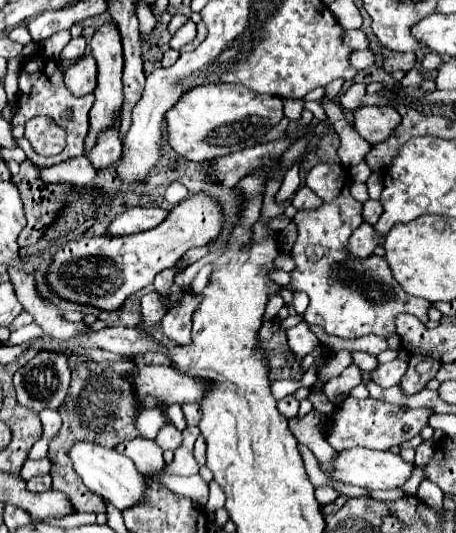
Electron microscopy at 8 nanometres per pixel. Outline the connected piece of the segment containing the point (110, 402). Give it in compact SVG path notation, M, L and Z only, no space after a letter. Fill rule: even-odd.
M84 361L72 369L72 385L68 391L68 399L60 407L62 429L60 429L58 437L50 443L48 455L52 459L52 471L50 471L50 475L54 479L52 489L68 495L72 507L76 507L78 513L102 513L104 501L96 493L88 491L88 487L84 487L82 479L72 469L72 463L68 461L66 453L68 453L70 445L80 439L88 439L92 443L100 443L106 447L116 447L118 443L134 439L138 435L136 429L132 427L132 421L138 415L136 413L138 409L132 399L132 387L126 381L132 367L134 367L132 363L116 365L116 363Z

